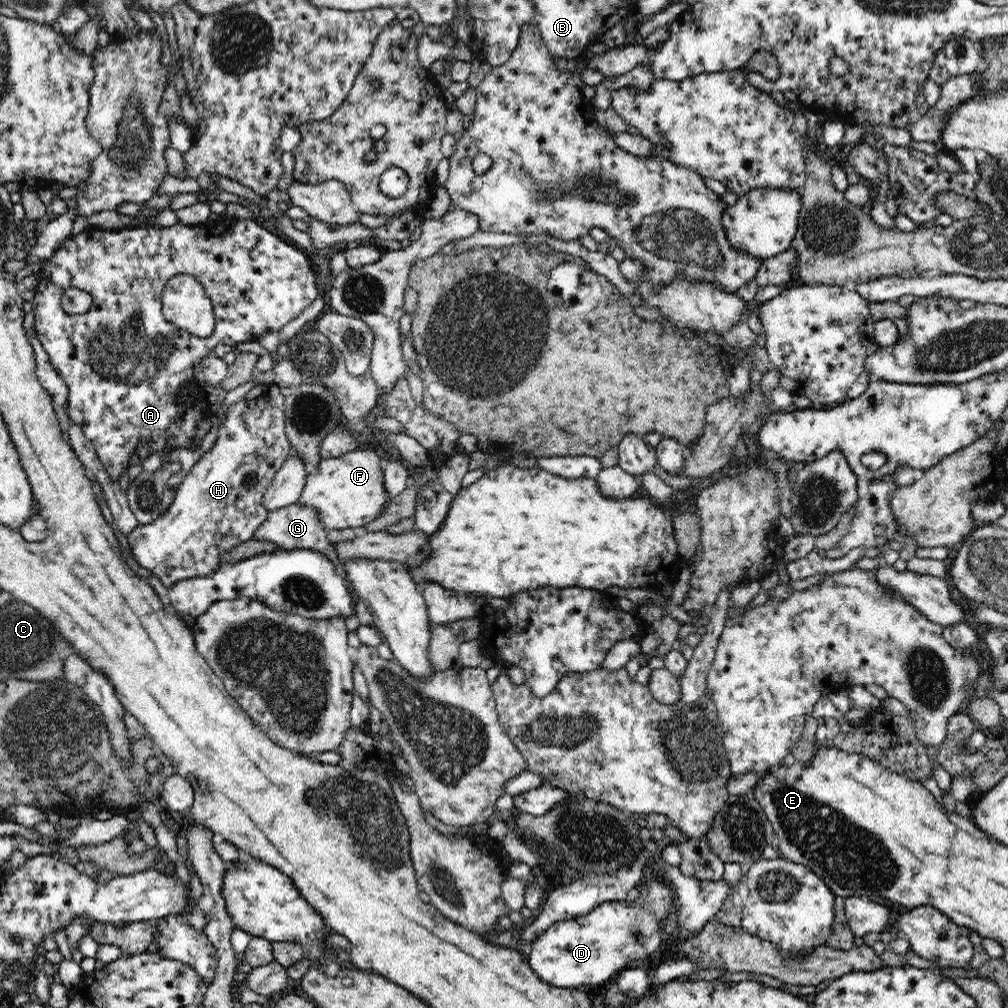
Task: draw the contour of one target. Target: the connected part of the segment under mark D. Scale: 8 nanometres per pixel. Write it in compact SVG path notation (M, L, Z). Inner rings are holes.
M658 876L650 882L638 883L637 889L640 896L632 902L608 900L584 916L555 922L543 930L526 954L527 963L534 970L534 974L541 978L542 982L552 986L576 989L582 984L597 985L609 978L615 978L618 973L628 968L629 964L643 960L648 954L661 950L661 938L665 933L661 929L661 920L672 907L678 904L676 888L668 878Z

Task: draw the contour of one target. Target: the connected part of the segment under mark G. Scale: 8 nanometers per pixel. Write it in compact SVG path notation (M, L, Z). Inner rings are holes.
M296 502L296 504L290 504L288 506L278 508L278 510L269 512L266 520L261 522L259 527L256 529L256 532L254 532L253 538L273 542L280 550L291 551L294 549L308 549L324 553L328 559L334 563L334 566L337 566L336 574L338 574L343 581L346 581L348 590L355 599L354 610L355 615L357 615L360 620L360 624L375 627L372 614L370 614L369 610L367 610L366 606L364 606L364 602L355 596L353 586L351 585L351 582L347 580L347 571L344 568L344 564L340 565L340 561L337 559L336 551L330 543L328 530L320 522L319 514L317 514L313 508L304 506L301 502Z

